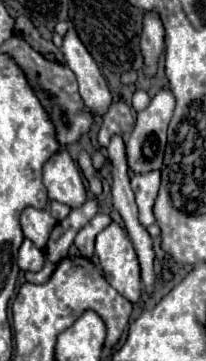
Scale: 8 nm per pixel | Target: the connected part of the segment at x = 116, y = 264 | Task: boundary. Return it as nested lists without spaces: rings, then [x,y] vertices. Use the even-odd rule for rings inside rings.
[[[112,222],[96,238],[96,254],[104,270],[104,278],[130,302],[138,302],[142,294],[140,266],[136,250],[128,234]]]

